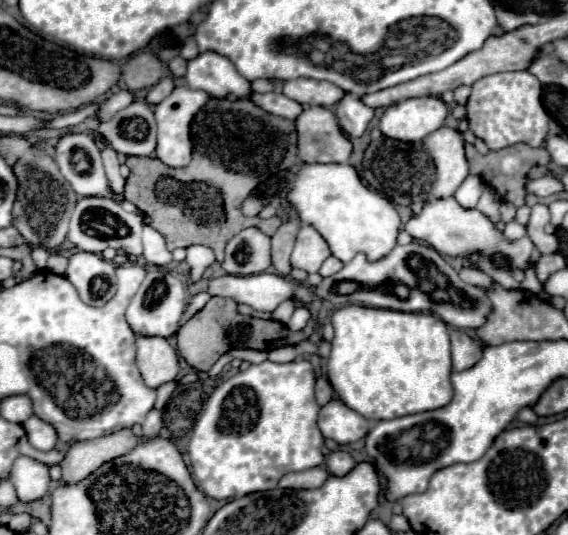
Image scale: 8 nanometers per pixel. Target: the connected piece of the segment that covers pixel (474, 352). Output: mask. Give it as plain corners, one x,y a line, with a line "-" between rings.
452,330
450,332
450,342
452,342
452,370
460,372
478,362
478,356
482,354
482,344
474,342
466,332
462,330

